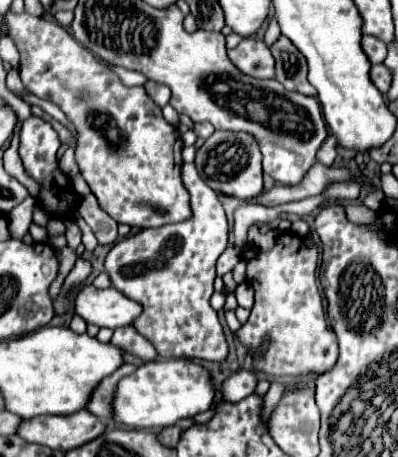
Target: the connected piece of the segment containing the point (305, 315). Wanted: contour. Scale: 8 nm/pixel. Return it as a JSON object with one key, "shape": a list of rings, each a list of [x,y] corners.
{"shape":[[[291,233],[279,235],[279,239],[271,251],[249,251],[245,255],[247,281],[255,289],[255,305],[251,309],[249,321],[239,329],[237,335],[249,349],[259,347],[263,343],[265,335],[269,335],[269,347],[267,347],[265,355],[253,361],[253,367],[257,371],[263,371],[271,377],[297,377],[297,375],[311,375],[311,373],[319,375],[319,373],[329,371],[333,367],[333,363],[337,361],[337,355],[339,355],[337,337],[335,337],[333,329],[327,325],[325,311],[321,305],[323,301],[317,291],[317,277],[315,277],[317,255],[319,255],[317,245],[307,247],[301,237],[291,235]]]}

